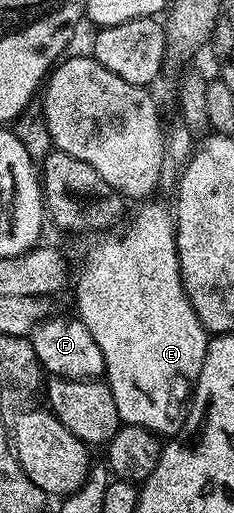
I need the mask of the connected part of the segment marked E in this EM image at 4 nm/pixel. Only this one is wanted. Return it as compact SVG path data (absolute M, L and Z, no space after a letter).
M155 199L140 205L143 206L124 227L123 237L111 231L96 236L96 241L88 247L83 266L73 277L74 312L77 320L89 327L89 335L93 335L97 347L101 347L101 355L105 357L105 380L113 391L113 403L117 403L120 422L136 425L156 435L174 435L183 427L185 406L205 363L209 334L201 319L197 319L197 311L193 311L183 290L175 246L175 222L168 206L166 209L158 205Z

